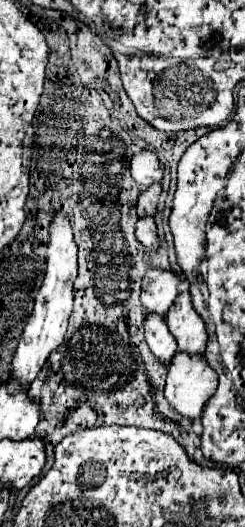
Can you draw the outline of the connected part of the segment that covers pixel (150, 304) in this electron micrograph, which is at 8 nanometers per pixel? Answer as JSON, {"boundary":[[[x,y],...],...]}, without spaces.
{"boundary":[[[150,269],[142,279],[142,305],[146,313],[166,315],[176,301],[178,277],[170,271]]]}

